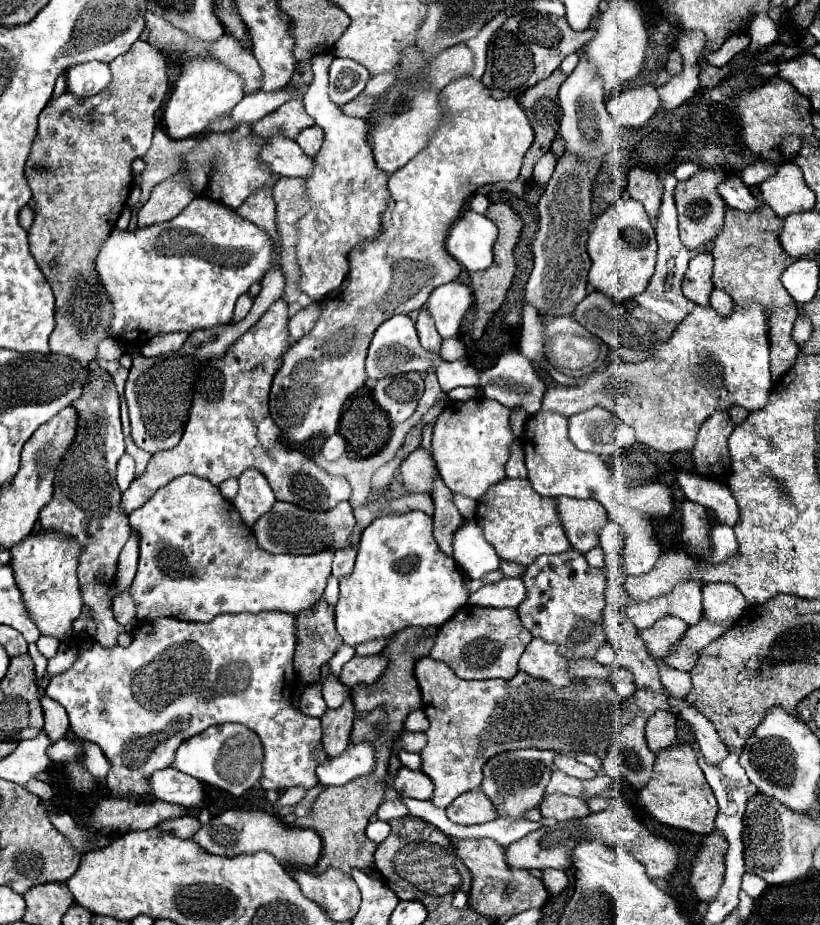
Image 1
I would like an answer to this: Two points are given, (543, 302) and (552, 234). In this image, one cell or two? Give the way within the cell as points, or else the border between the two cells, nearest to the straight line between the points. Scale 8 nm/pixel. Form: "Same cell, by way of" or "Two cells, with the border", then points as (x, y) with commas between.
Same cell, by way of (538, 300), (545, 284)

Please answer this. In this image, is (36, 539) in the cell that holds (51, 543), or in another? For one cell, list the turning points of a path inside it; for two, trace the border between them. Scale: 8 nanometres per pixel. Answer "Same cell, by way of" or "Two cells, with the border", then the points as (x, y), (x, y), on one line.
Same cell, by way of (44, 540)

